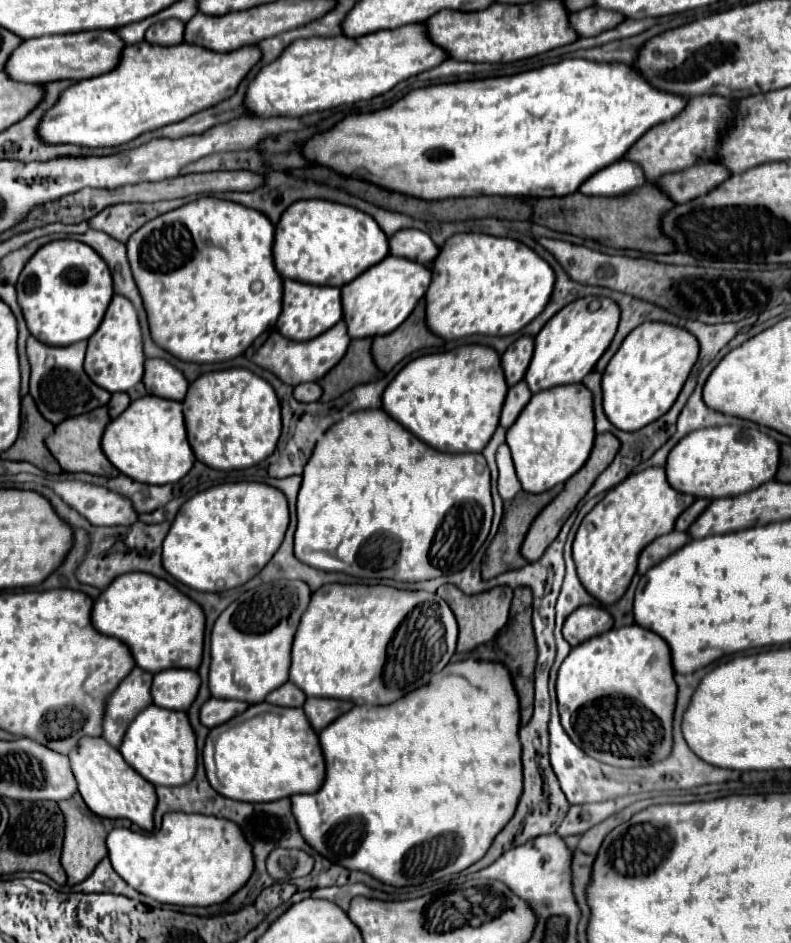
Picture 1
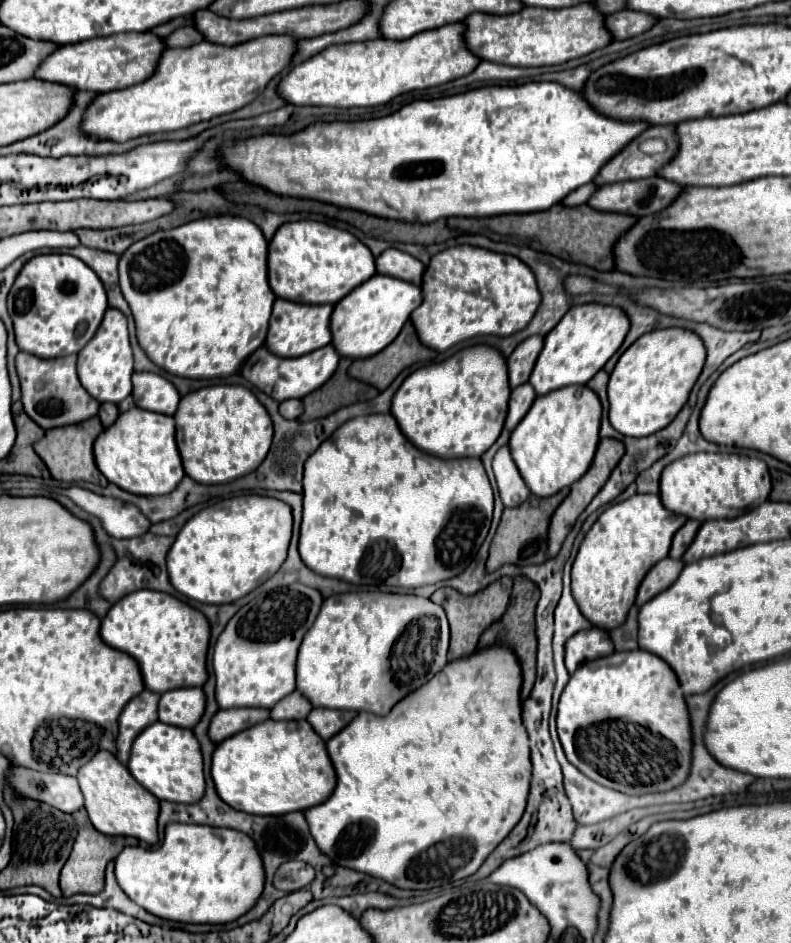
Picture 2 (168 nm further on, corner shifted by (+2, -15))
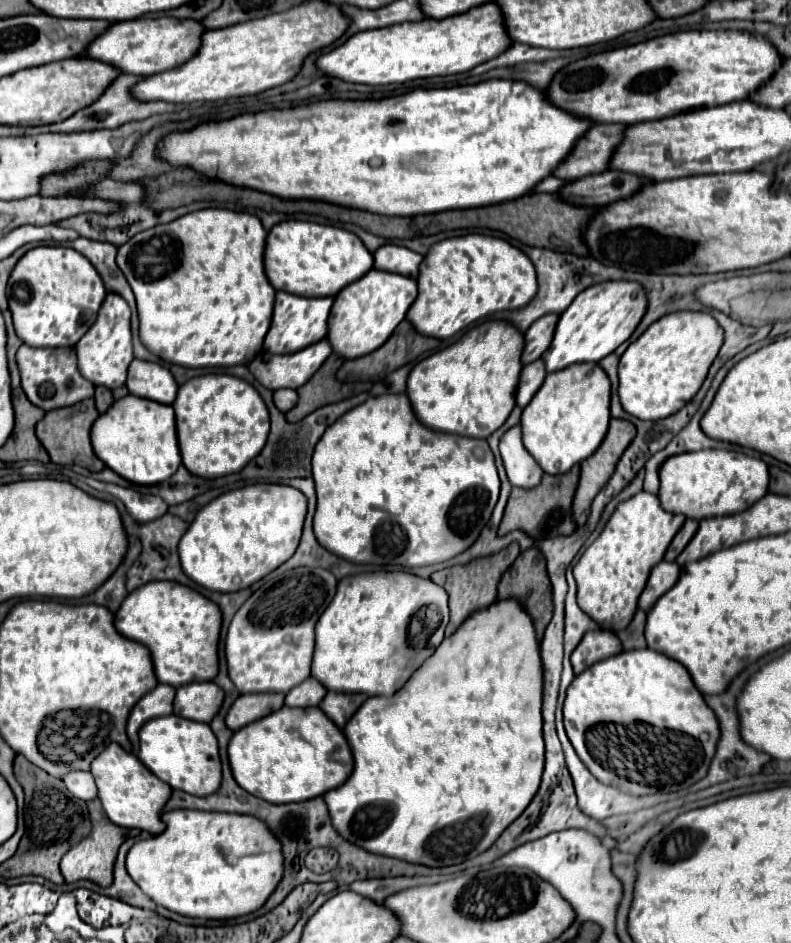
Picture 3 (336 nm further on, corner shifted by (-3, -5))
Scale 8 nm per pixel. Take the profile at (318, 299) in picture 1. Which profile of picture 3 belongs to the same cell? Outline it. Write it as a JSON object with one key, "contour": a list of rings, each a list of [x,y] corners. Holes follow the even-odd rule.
{"contour":[[[276,292],[274,316],[264,338],[264,350],[272,354],[292,354],[314,342],[320,342],[328,332],[328,312],[334,298],[304,298],[288,292]]]}

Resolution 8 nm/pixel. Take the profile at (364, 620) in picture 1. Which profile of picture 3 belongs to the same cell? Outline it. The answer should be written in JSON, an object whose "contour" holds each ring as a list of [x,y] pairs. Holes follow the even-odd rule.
{"contour":[[[408,572],[346,576],[316,624],[312,676],[334,692],[392,696],[434,654],[448,624],[448,596],[442,586]]]}

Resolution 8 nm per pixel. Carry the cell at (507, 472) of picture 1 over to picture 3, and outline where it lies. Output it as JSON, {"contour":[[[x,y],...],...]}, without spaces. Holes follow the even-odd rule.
{"contour":[[[512,426],[500,438],[500,454],[502,454],[506,474],[512,486],[534,488],[540,482],[544,472],[540,470],[540,464],[532,458],[532,454],[524,450],[520,426]]]}

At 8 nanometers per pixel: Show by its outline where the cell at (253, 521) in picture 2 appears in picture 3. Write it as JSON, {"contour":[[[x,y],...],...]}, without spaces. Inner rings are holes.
{"contour":[[[252,484],[226,492],[206,504],[180,540],[178,552],[184,574],[216,592],[236,592],[252,586],[294,556],[304,518],[306,496],[284,484]]]}

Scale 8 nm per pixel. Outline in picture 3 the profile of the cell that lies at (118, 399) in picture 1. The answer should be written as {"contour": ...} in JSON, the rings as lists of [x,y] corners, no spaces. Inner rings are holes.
{"contour":[[[96,386],[96,394],[94,394],[94,402],[96,402],[96,410],[102,414],[108,410],[108,406],[114,402],[112,392],[104,386]]]}

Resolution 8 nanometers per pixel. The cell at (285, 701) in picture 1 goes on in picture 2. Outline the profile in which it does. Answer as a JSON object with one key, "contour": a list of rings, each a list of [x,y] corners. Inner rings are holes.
{"contour":[[[291,692],[271,708],[273,720],[303,720],[311,712],[311,702],[301,692]]]}

